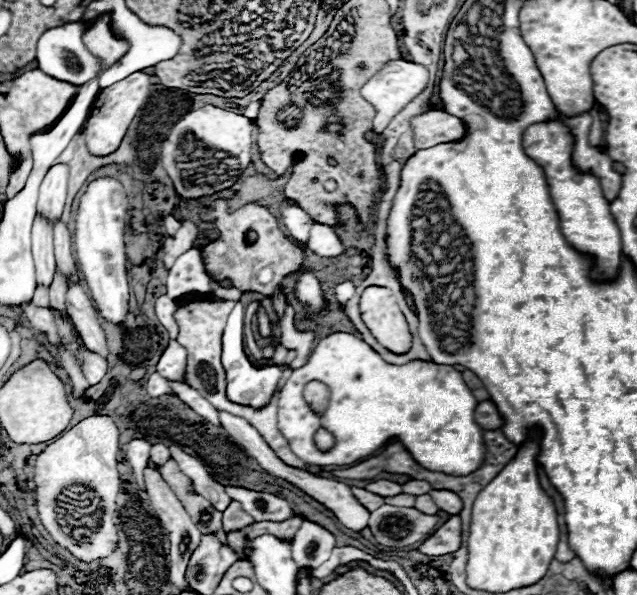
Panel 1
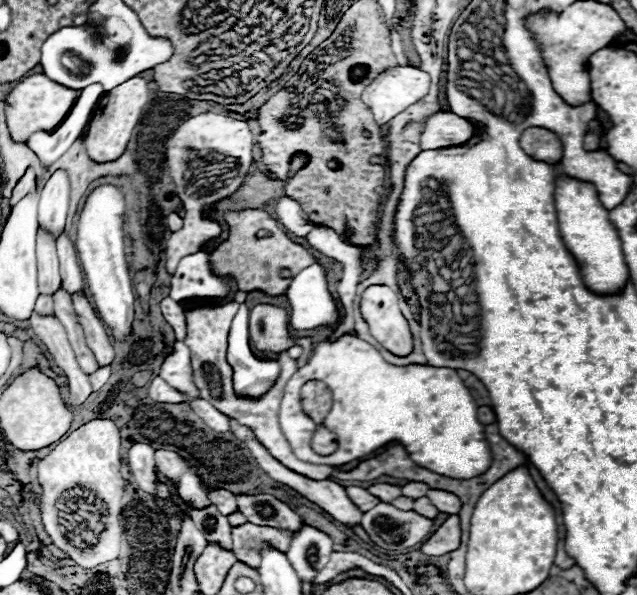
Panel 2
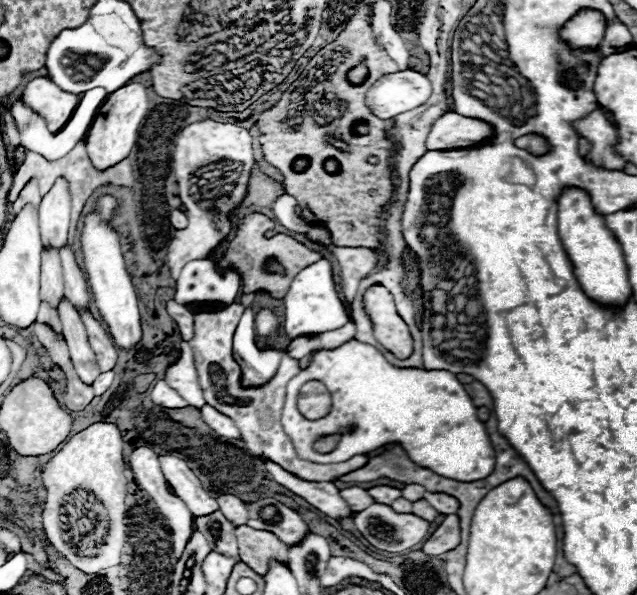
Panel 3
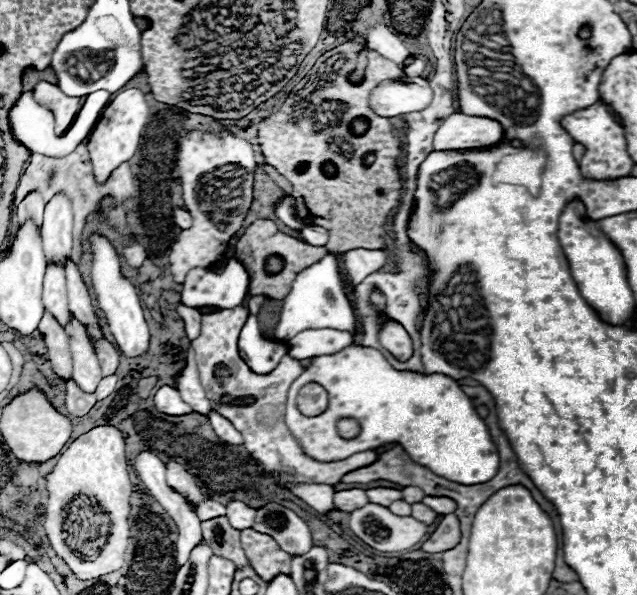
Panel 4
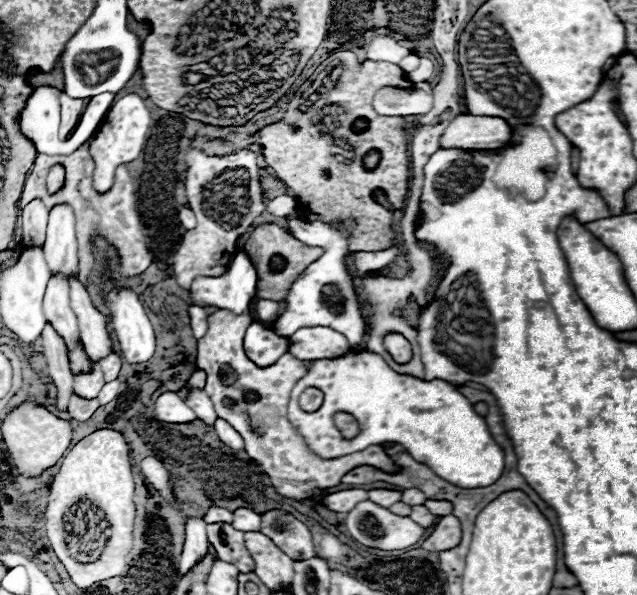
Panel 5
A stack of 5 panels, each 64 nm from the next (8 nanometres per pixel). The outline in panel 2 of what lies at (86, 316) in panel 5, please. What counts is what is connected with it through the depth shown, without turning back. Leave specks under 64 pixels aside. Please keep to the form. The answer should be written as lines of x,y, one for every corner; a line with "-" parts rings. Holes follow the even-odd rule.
66,230
56,238
56,254
60,262
60,276
62,276
62,286
68,294
82,292
84,286
84,274
78,264
78,256
74,250
74,242
66,234

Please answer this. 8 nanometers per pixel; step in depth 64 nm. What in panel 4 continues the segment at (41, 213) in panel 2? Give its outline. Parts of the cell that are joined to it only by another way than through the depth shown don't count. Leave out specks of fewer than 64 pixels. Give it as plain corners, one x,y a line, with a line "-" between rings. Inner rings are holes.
56,194
44,206
44,220
42,220
42,246
48,262
66,262
66,256
72,254
72,204
68,196

